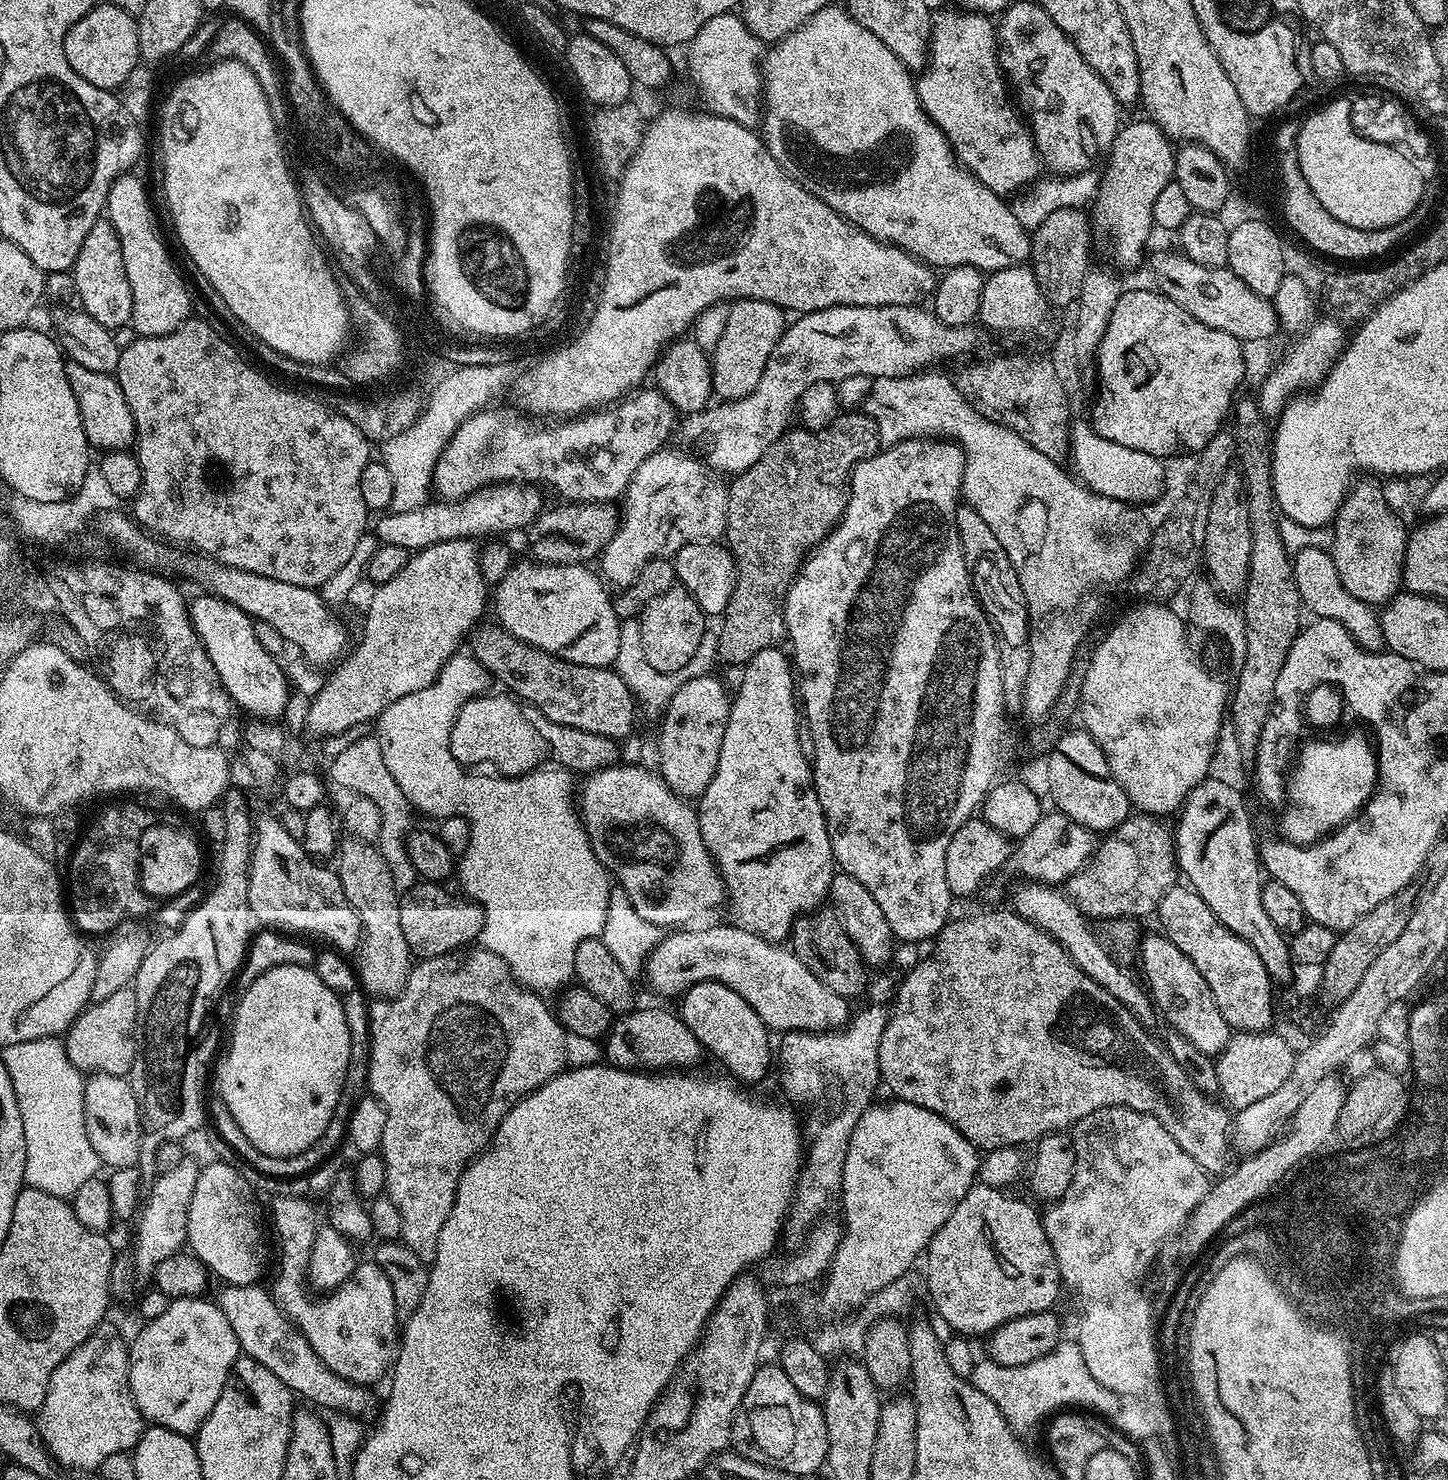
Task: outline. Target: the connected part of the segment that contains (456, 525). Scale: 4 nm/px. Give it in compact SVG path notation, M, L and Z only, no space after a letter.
M505 482L481 488L462 500L440 502L440 505L429 502L413 512L384 514L376 524L377 541L381 545L393 544L419 550L443 540L471 540L480 536L496 538L499 532L512 532L515 528L526 527L528 523L529 527L539 517L545 507L540 492L541 489L531 482Z

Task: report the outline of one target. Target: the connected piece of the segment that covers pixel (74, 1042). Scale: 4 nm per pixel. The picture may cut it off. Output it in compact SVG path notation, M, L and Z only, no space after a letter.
M124 987L105 1000L84 1009L63 1037L62 1047L67 1063L77 1070L92 1068L93 1073L105 1072L127 1077L136 1057L136 994Z

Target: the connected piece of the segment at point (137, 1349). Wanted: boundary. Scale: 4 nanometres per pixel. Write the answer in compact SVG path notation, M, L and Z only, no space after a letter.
M176 1298L171 1301L168 1309L164 1314L147 1321L143 1325L145 1328L136 1336L136 1341L131 1341L130 1351L128 1353L128 1385L132 1388L132 1397L136 1399L136 1405L140 1411L140 1415L145 1421L151 1422L155 1427L165 1428L166 1430L174 1430L178 1434L192 1438L199 1432L202 1422L206 1422L206 1418L210 1414L210 1410L214 1410L214 1402L218 1402L218 1398L222 1394L222 1390L228 1381L228 1374L232 1367L235 1366L238 1357L241 1355L240 1343L234 1334L234 1330L230 1326L230 1322L226 1322L226 1318L222 1314L222 1310L217 1308L215 1303L208 1298Z

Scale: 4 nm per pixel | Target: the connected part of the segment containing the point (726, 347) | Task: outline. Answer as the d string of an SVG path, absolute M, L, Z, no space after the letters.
M740 298L728 308L728 321L724 333L710 356L712 386L715 395L721 396L721 401L739 400L742 396L749 396L758 386L772 351L784 333L784 316L785 309L771 304L768 300Z

